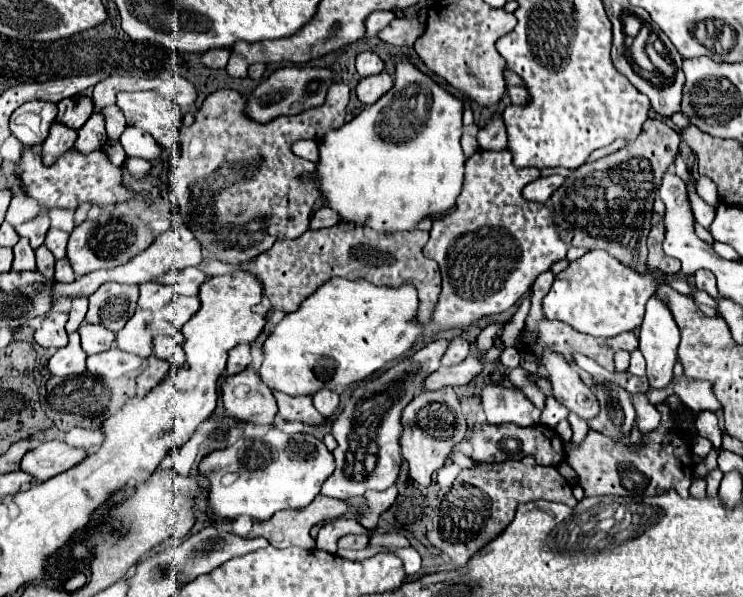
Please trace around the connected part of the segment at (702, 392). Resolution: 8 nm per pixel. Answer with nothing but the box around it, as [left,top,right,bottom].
[647,374,721,414]

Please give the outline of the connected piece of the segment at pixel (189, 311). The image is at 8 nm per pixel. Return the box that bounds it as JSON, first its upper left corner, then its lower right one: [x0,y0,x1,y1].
[163,296,199,330]

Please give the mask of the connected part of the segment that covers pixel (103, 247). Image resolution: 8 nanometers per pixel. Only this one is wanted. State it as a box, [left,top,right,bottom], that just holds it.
[67,218,155,276]

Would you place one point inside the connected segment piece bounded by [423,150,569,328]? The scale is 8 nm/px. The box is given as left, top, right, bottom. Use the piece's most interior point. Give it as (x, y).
(490, 250)

